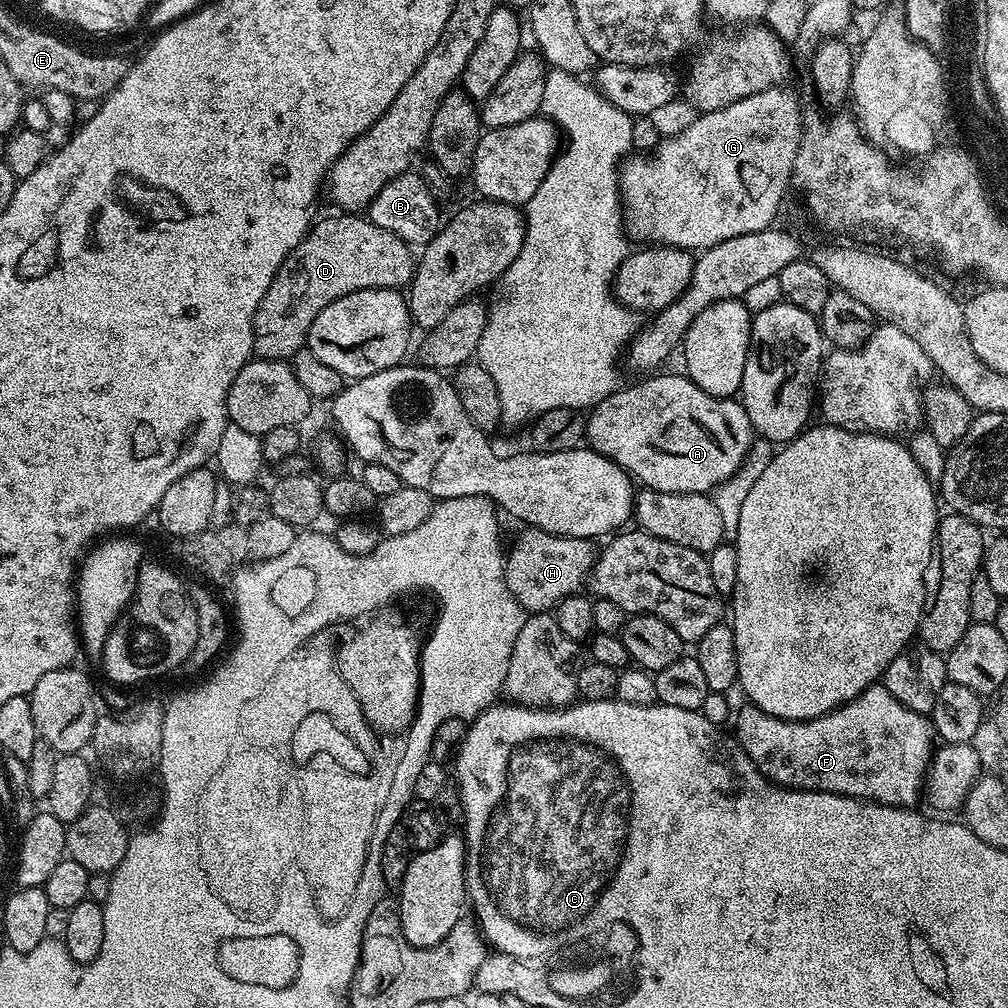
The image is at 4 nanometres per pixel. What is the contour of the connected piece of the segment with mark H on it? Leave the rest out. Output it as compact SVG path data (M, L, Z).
M525 527L524 533L507 549L504 558L504 581L510 594L524 607L525 613L551 613L562 598L577 595L585 587L598 548L592 540L550 534L541 528Z

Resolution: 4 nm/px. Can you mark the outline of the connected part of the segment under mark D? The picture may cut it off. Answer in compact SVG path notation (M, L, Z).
M339 215L328 216L325 220L318 221L317 224L315 221L302 238L300 245L284 259L284 267L274 278L274 282L270 282L270 290L266 290L266 298L262 298L254 322L252 351L259 359L288 360L291 358L298 349L307 345L308 331L314 318L318 318L318 314L322 314L322 310L326 310L326 306L330 306L330 302L334 302L346 294L354 294L358 290L367 288L400 290L411 285L414 252L407 242L398 238L398 234L394 234L390 230L382 230L375 222L363 215Z

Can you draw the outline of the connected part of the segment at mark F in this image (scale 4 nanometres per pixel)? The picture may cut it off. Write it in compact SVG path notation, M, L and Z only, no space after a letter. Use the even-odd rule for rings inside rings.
M883 683L871 684L841 708L835 708L833 712L813 720L783 720L774 718L774 714L766 714L750 703L745 703L743 707L734 716L734 739L739 742L741 750L760 767L761 774L767 776L772 783L780 784L783 788L853 796L895 808L912 808L919 805L916 804L919 800L921 803L922 789L926 784L924 744L920 740L907 740L900 736L898 729L892 728L894 701L890 690L886 690Z

